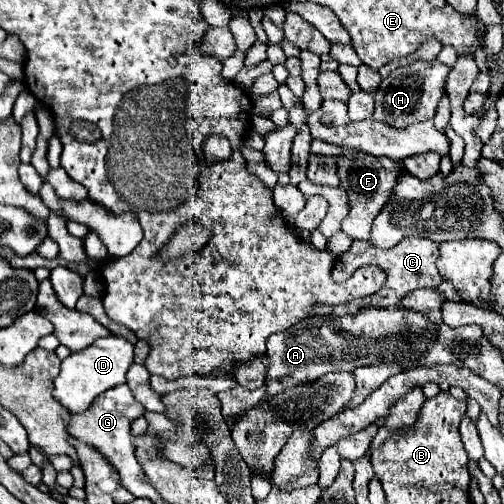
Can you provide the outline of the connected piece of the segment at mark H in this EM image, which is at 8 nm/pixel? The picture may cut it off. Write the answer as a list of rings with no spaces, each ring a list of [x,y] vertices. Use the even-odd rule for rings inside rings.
[[[437,58],[431,62],[417,60],[409,66],[395,68],[387,78],[383,78],[383,82],[379,84],[379,88],[375,92],[373,118],[379,122],[385,122],[389,126],[397,126],[397,128],[433,118],[435,110],[437,110],[437,102],[445,94],[445,82],[447,82],[449,70],[451,70],[451,66],[441,64]]]

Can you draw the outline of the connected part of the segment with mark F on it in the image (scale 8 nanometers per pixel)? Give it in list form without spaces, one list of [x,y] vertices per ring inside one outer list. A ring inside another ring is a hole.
[[[347,150],[337,158],[337,174],[341,180],[341,188],[347,192],[349,198],[349,214],[345,216],[341,230],[355,240],[369,240],[371,234],[371,222],[379,214],[381,206],[389,200],[389,194],[393,186],[397,184],[399,174],[403,172],[403,166],[389,158],[375,158],[359,150]]]

